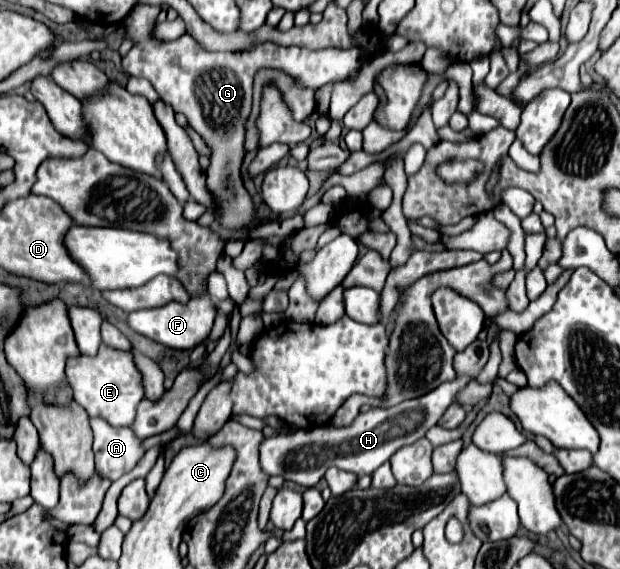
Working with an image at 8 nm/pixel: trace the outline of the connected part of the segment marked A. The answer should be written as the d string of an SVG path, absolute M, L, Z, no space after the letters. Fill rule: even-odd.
M90 418L94 432L96 470L108 480L118 480L130 472L146 454L144 440L136 438L130 428L114 428L100 418Z

